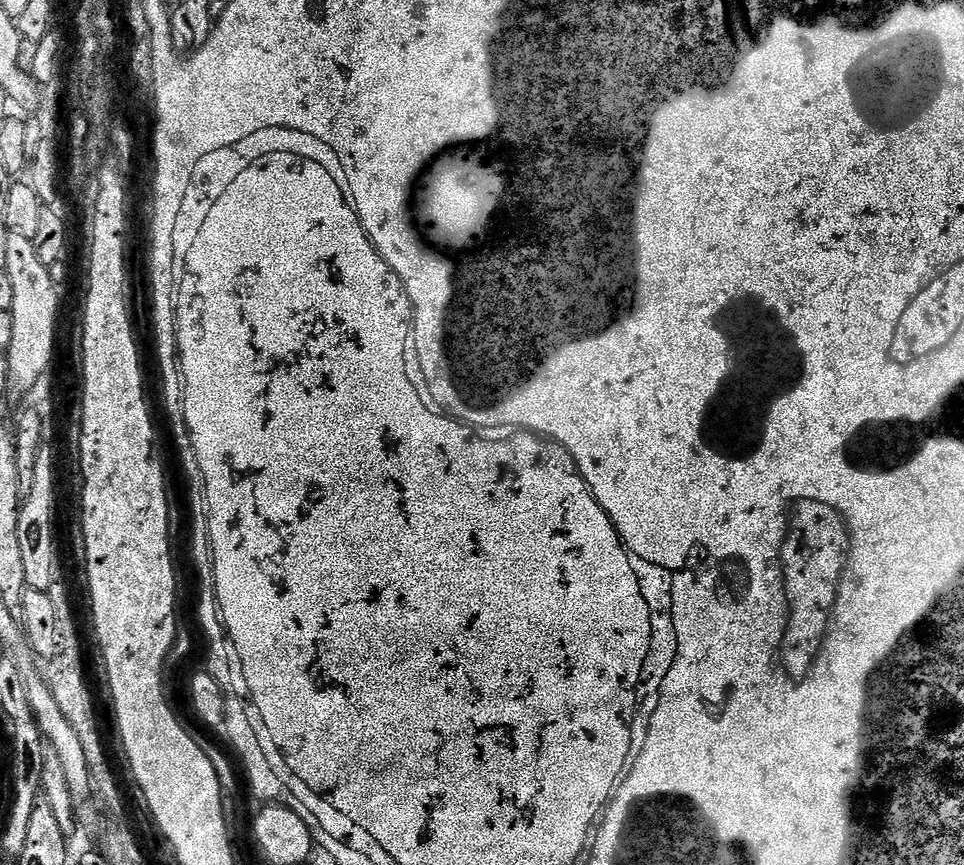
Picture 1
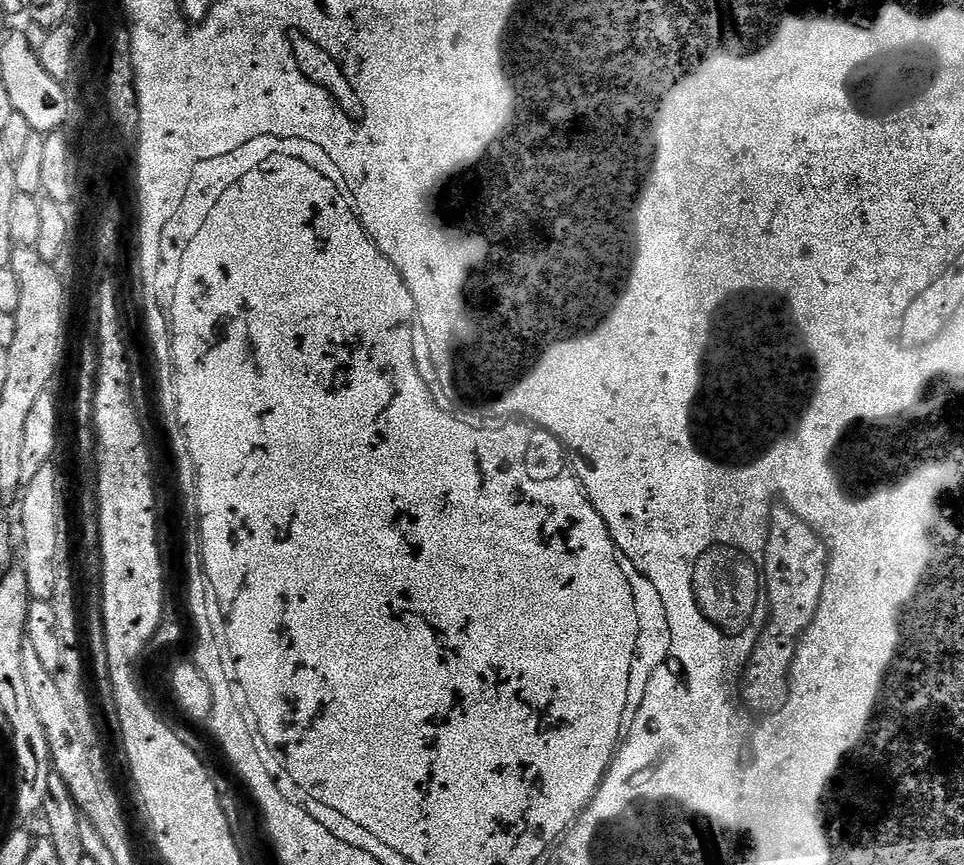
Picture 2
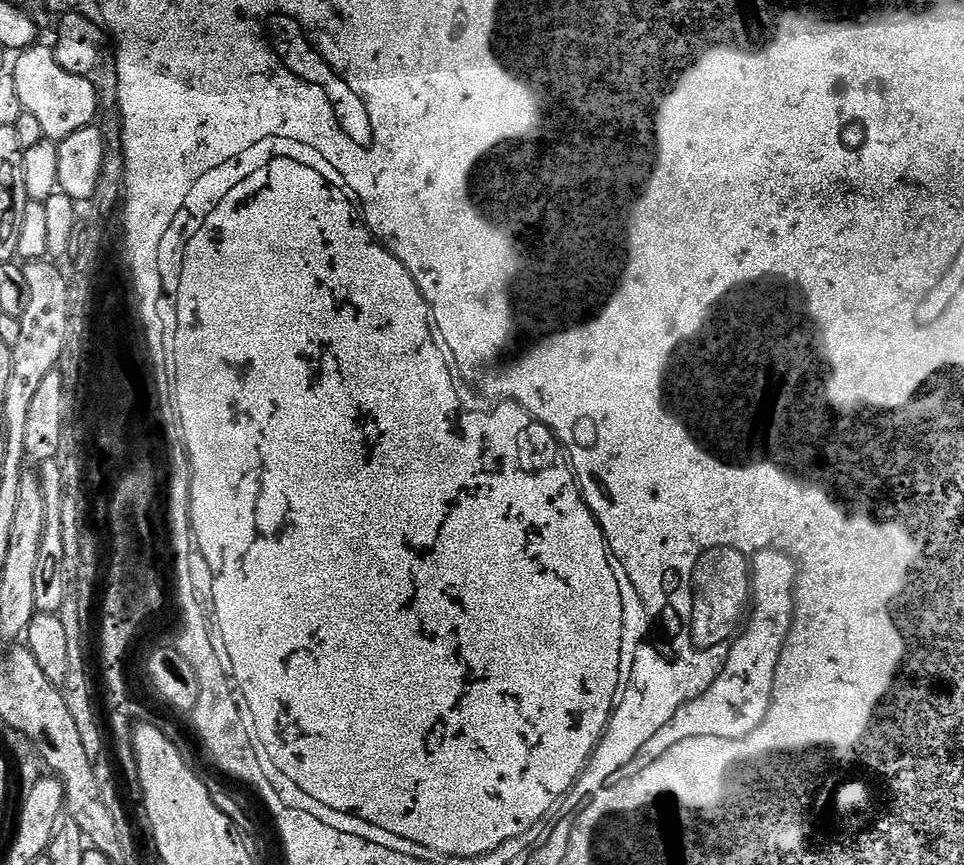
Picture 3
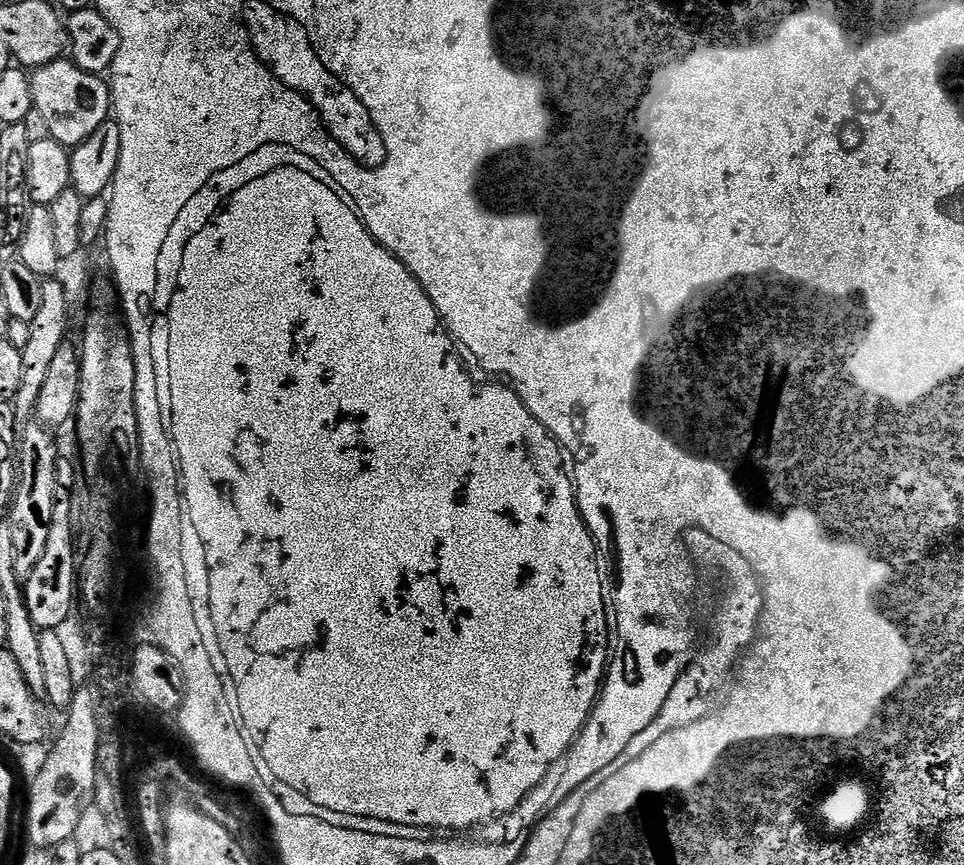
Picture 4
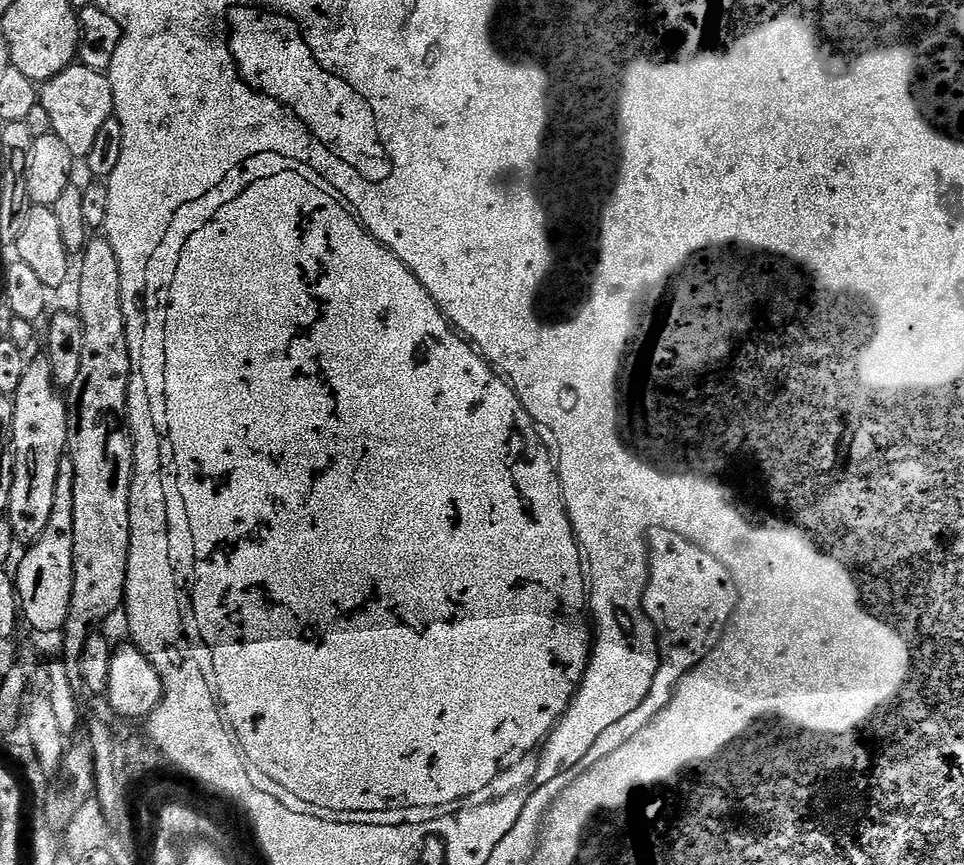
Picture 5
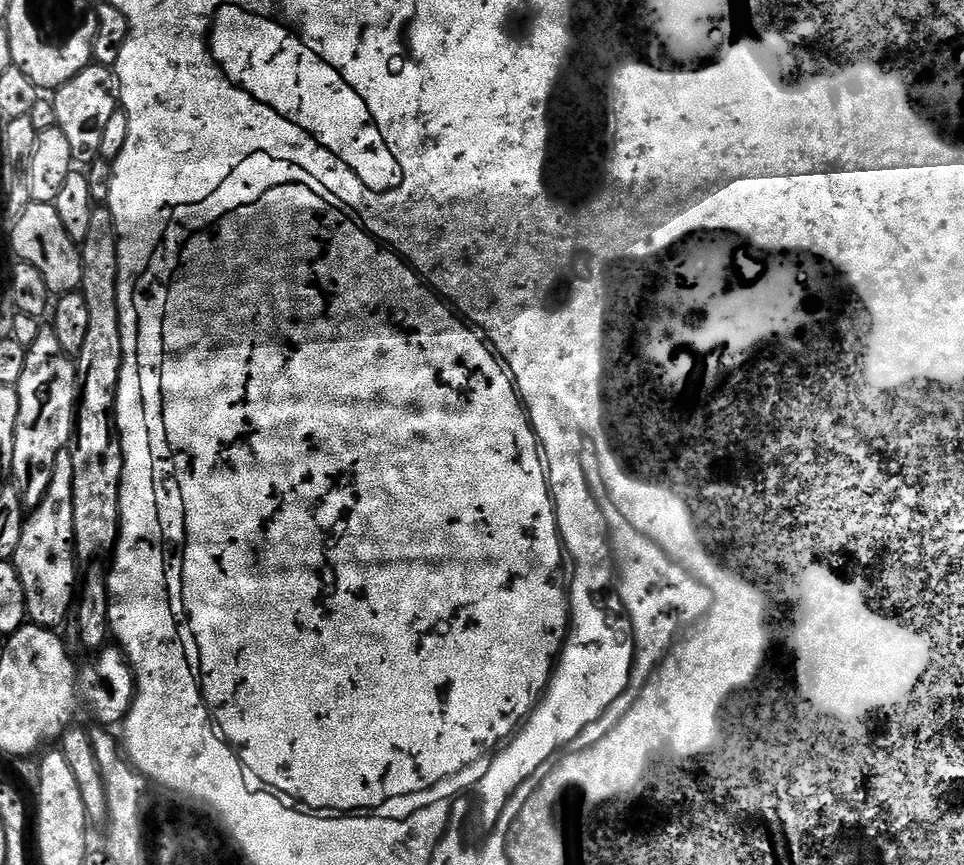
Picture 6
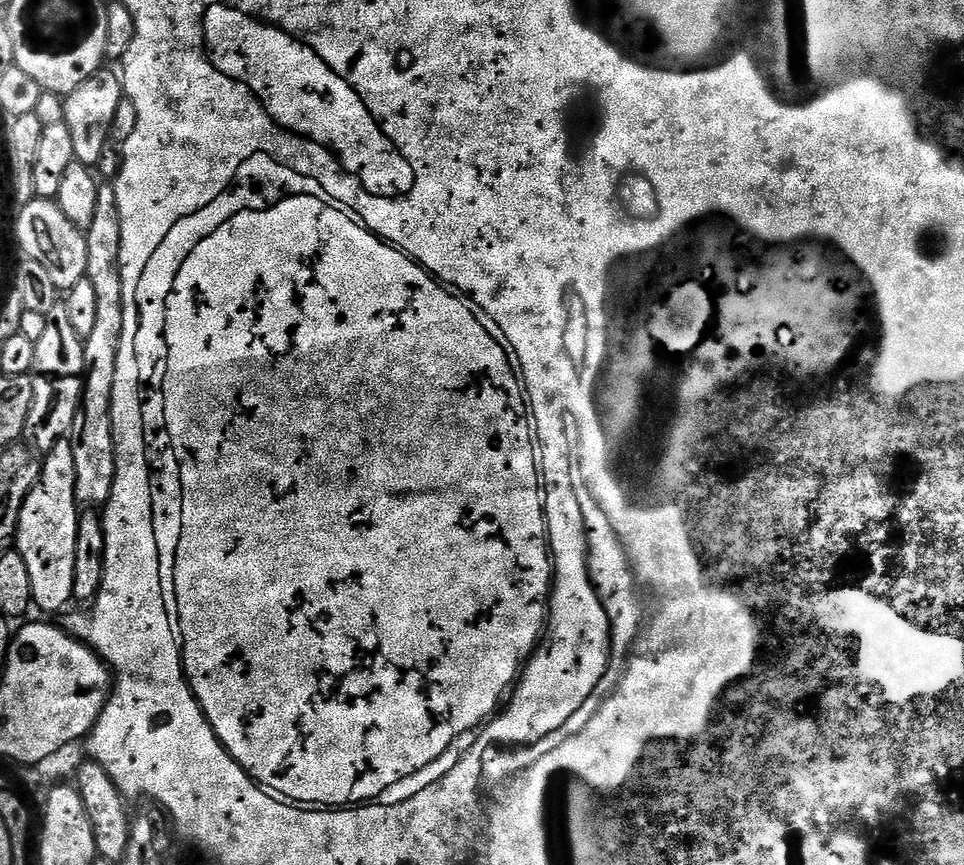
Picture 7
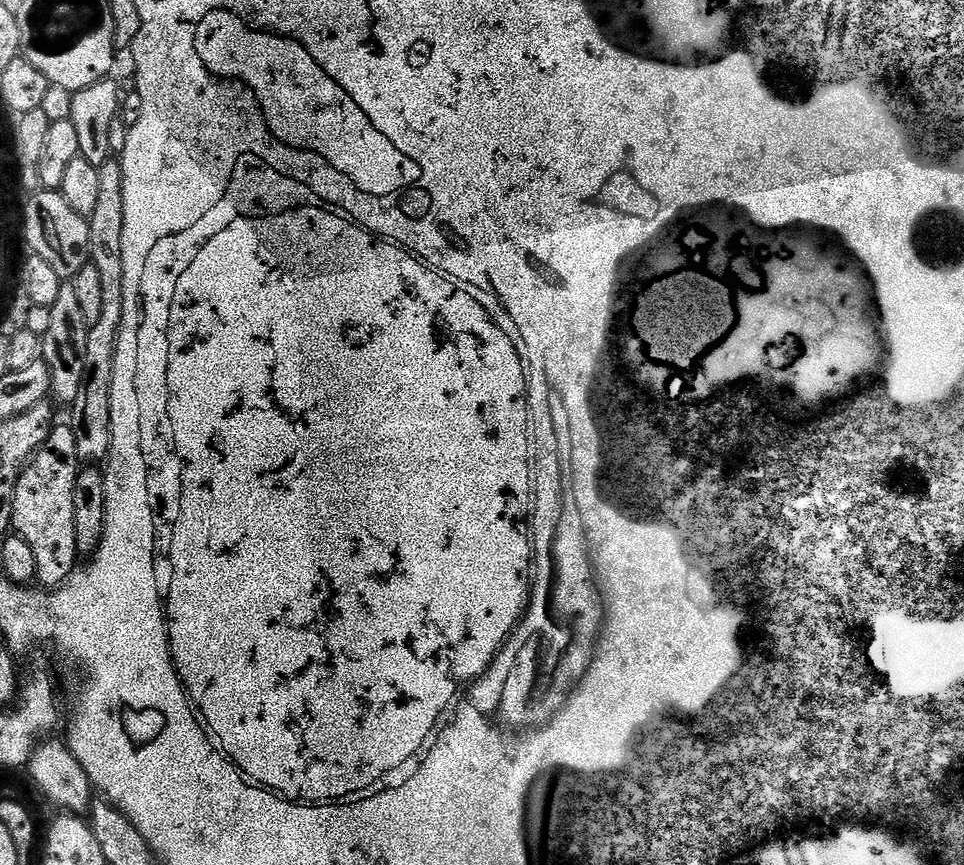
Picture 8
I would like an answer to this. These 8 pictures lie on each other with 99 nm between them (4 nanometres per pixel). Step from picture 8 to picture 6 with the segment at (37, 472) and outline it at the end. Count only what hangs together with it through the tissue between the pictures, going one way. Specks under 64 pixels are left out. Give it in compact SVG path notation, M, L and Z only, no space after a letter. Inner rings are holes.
M65 450L54 461L46 498L42 498L40 505L27 513L14 557L18 578L22 578L22 586L26 590L26 610L31 623L56 630L67 616L69 619L78 596L75 544L74 462Z

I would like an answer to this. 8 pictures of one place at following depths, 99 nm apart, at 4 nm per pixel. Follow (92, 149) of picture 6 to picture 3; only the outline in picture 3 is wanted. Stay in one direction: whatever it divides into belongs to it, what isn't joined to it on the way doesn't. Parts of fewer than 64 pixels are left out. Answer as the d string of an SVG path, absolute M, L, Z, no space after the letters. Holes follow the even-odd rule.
M43 42L25 48L15 57L10 73L14 78L15 89L23 111L34 114L42 126L45 140L61 142L70 138L76 131L91 125L97 119L96 111L102 105L102 98L88 76L79 76L58 66L55 51Z

